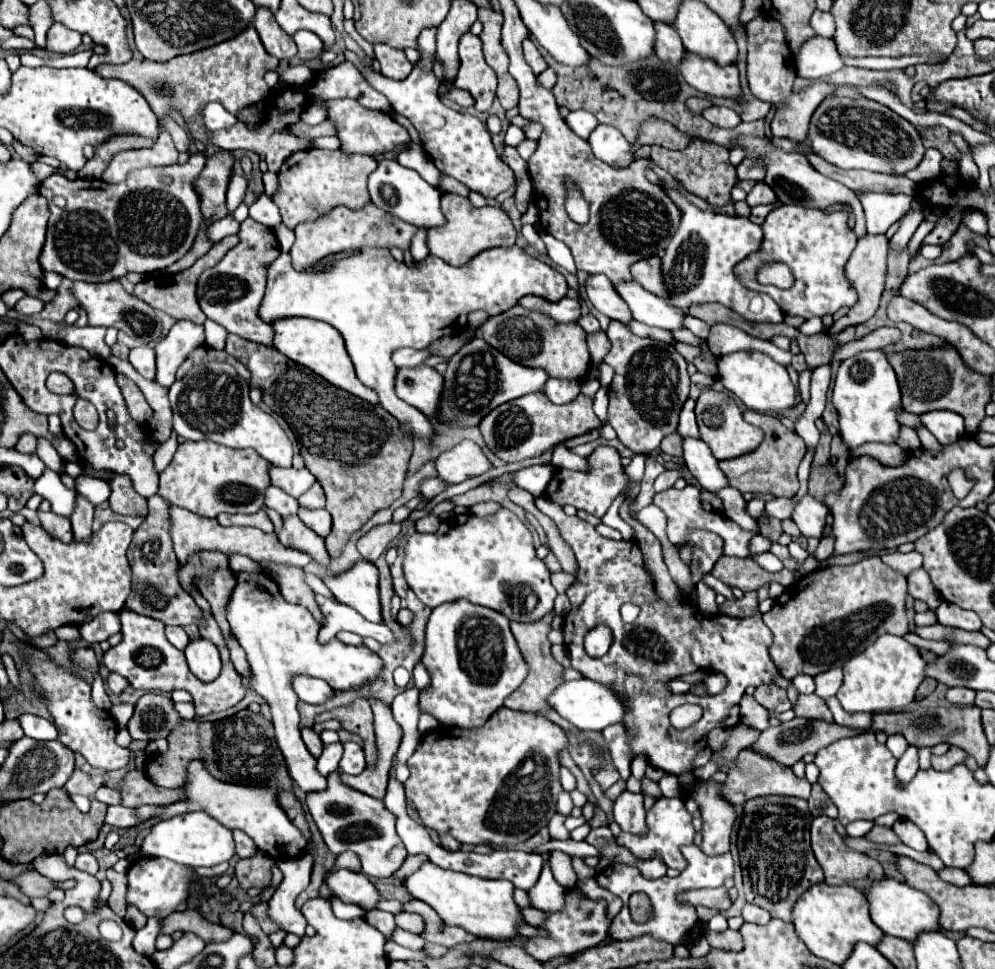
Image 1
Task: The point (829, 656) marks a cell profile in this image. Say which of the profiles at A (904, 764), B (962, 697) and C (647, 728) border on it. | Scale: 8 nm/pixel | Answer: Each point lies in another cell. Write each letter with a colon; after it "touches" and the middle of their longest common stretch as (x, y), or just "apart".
A: apart
B: apart
C: touches (770, 645)

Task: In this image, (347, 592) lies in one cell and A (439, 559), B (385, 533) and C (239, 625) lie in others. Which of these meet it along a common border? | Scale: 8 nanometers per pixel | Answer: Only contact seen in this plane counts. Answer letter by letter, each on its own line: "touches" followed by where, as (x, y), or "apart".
A: apart
B: touches (368, 560)
C: apart

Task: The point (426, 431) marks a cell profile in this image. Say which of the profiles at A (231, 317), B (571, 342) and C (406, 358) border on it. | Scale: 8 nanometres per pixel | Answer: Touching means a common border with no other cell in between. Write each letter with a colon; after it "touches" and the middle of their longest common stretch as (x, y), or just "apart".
A: touches (265, 290)
B: touches (505, 310)
C: touches (403, 347)

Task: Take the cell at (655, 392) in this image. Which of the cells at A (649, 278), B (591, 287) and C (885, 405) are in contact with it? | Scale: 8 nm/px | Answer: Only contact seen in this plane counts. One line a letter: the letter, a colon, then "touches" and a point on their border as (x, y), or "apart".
A: apart
B: touches (619, 321)
C: apart

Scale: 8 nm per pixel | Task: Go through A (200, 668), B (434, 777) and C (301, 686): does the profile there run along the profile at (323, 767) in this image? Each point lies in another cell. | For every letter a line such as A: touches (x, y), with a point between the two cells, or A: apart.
A: apart
B: apart
C: apart

